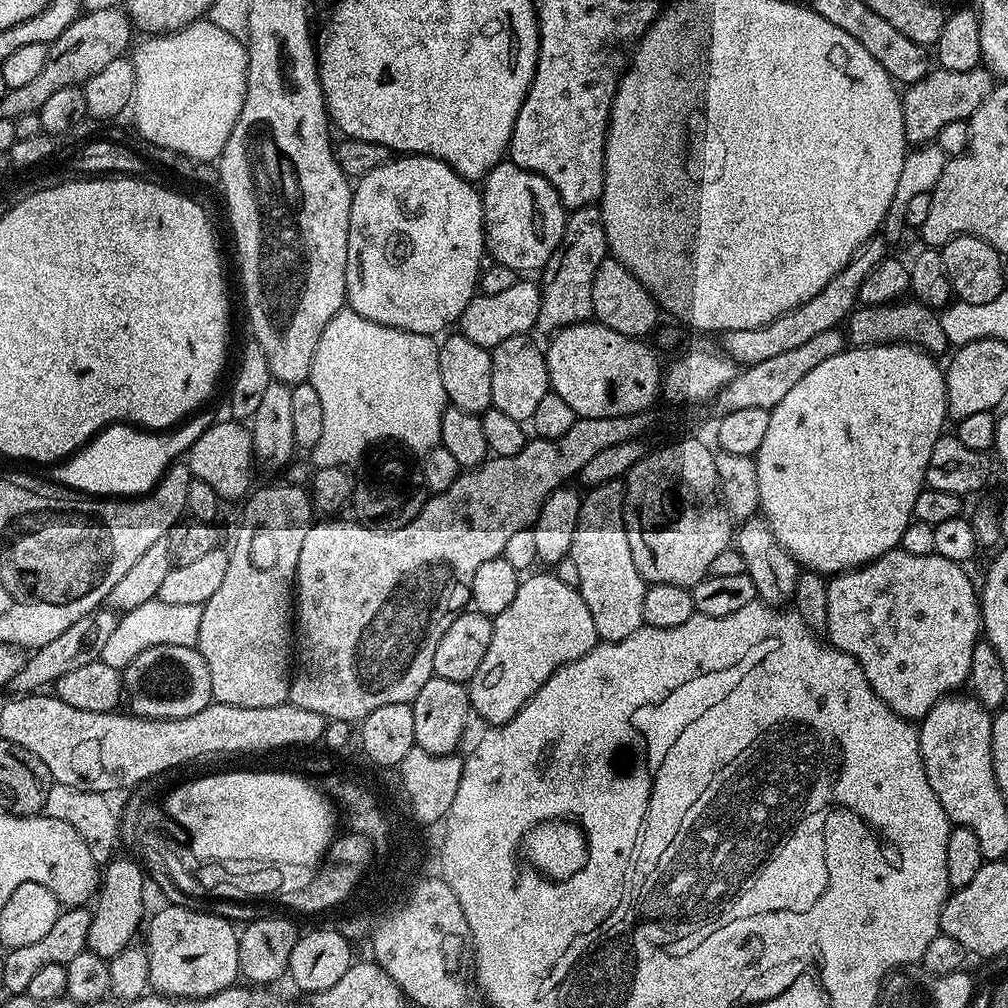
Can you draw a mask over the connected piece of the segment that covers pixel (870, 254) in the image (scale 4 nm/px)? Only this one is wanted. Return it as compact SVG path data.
M883 235L872 236L852 255L851 262L842 270L838 270L838 274L834 274L834 278L830 278L830 282L826 282L826 286L818 290L814 298L810 298L810 302L802 302L802 306L774 318L774 322L766 326L758 326L754 330L730 330L723 333L718 340L720 347L736 365L747 366L766 362L778 354L803 346L804 343L810 342L810 338L823 334L825 330L840 328L857 307L862 282L866 282L870 270L874 270L874 266L878 266L878 262L882 262L889 255L888 248L890 248L889 241L885 240Z

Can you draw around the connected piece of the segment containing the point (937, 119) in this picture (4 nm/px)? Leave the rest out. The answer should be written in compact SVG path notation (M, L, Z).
M981 66L974 70L946 70L937 67L927 76L903 89L900 105L904 119L904 133L909 145L931 144L936 135L949 122L971 120L972 115L986 102L994 87L994 77L987 68Z

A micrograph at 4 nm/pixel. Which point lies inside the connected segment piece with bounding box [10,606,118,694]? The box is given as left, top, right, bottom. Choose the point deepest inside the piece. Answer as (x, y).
(82, 644)

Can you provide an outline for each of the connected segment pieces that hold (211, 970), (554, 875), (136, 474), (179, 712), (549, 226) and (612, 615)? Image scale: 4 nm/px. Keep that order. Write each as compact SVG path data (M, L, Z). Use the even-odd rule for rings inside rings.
M165 903L163 907L146 920L149 989L162 996L197 1000L233 987L241 979L237 925L232 925L224 916L199 912L184 904Z
M547 816L544 823L534 822L534 826L522 834L521 842L514 842L514 850L510 853L510 867L522 874L530 870L532 876L540 880L543 885L558 886L559 883L567 883L580 872L586 870L590 862L592 843L588 836L587 829L579 818L567 816L562 821ZM540 856L540 860L528 861ZM526 859L526 860L523 860ZM528 862L528 863L526 863Z
M113 424L97 432L75 454L57 463L51 479L65 488L96 498L139 498L151 493L165 472L191 448L193 437L175 432Z
M150 646L150 650L142 650L137 657L123 668L123 695L128 700L127 711L134 716L145 716L148 720L173 720L174 718L190 718L190 714L198 714L207 704L213 703L210 686L210 666L206 666L206 658L202 658L200 649L190 646Z
M505 158L489 170L482 181L484 197L484 247L495 263L510 266L517 274L536 274L546 267L564 237L566 209L560 201L558 190L538 174L519 168L511 159Z
M620 480L587 489L580 502L570 559L578 569L580 597L586 602L586 610L590 610L590 618L594 618L597 637L604 642L630 638L644 624L642 598L646 581L634 566L634 554L630 554L630 538L626 538L624 525L624 486Z

